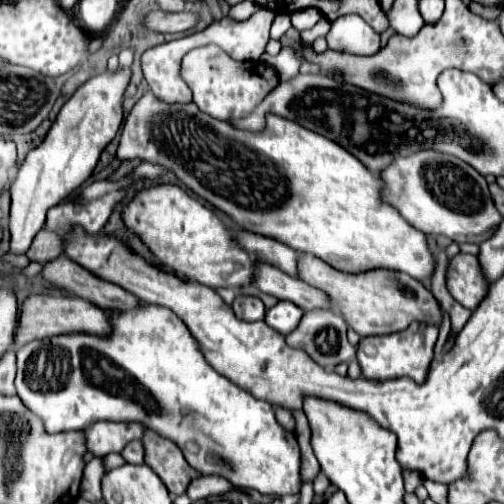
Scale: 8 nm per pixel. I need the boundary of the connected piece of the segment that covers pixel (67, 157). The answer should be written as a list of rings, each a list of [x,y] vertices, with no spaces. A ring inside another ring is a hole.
[[[130,70],[104,72],[82,84],[62,106],[44,142],[30,150],[12,182],[10,210],[10,252],[24,254],[38,230],[44,228],[50,206],[60,204],[94,170],[100,152],[116,136],[122,124],[122,94],[130,84]]]

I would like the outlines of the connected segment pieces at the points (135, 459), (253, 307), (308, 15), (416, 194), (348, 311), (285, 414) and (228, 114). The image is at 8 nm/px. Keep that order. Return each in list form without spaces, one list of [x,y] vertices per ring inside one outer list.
[[[134,440],[130,442],[124,450],[122,450],[122,456],[128,464],[144,464],[144,446],[140,440]]]
[[[238,294],[236,300],[232,302],[232,308],[234,308],[234,314],[236,314],[238,318],[242,318],[244,322],[264,320],[264,314],[266,314],[266,308],[264,308],[262,300],[256,298],[256,296]]]
[[[306,8],[306,10],[298,10],[294,12],[292,16],[292,26],[296,30],[304,30],[304,28],[312,28],[318,20],[322,20],[322,12],[320,10],[314,10],[314,8]]]
[[[420,150],[410,158],[398,158],[398,162],[392,162],[388,170],[378,174],[378,178],[382,180],[382,202],[394,206],[424,234],[442,234],[454,242],[480,244],[502,222],[502,216],[488,194],[484,176],[454,156],[438,154],[436,150]]]
[[[298,252],[298,278],[322,290],[330,300],[330,308],[340,312],[348,326],[360,336],[400,332],[406,330],[414,320],[436,326],[440,324],[440,308],[432,292],[424,288],[422,282],[410,278],[408,274],[398,274],[396,270],[366,270],[366,274],[346,274],[334,270],[312,254]]]
[[[274,406],[274,410],[276,410],[278,422],[280,422],[286,430],[294,430],[294,416],[290,414],[290,410],[286,410],[286,408],[282,408],[282,406]]]
[[[200,46],[190,50],[182,58],[180,74],[192,90],[192,98],[198,108],[218,120],[246,118],[246,114],[250,114],[250,110],[254,110],[254,106],[258,106],[258,102],[262,102],[262,98],[266,98],[266,94],[280,82],[274,68],[266,62],[238,62],[218,46]]]

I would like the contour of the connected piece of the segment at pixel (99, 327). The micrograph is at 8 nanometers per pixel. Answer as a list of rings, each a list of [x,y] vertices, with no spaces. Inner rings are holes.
[[[30,294],[22,302],[22,312],[18,316],[18,326],[14,330],[14,346],[24,346],[26,342],[48,338],[56,334],[70,334],[70,332],[88,332],[104,336],[110,332],[106,312],[92,302],[78,298],[78,296],[52,296],[52,294]]]

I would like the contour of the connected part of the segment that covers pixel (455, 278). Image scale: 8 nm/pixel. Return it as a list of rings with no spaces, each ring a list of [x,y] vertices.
[[[462,252],[450,258],[446,270],[446,284],[452,298],[468,310],[474,310],[482,302],[488,290],[476,256]]]

